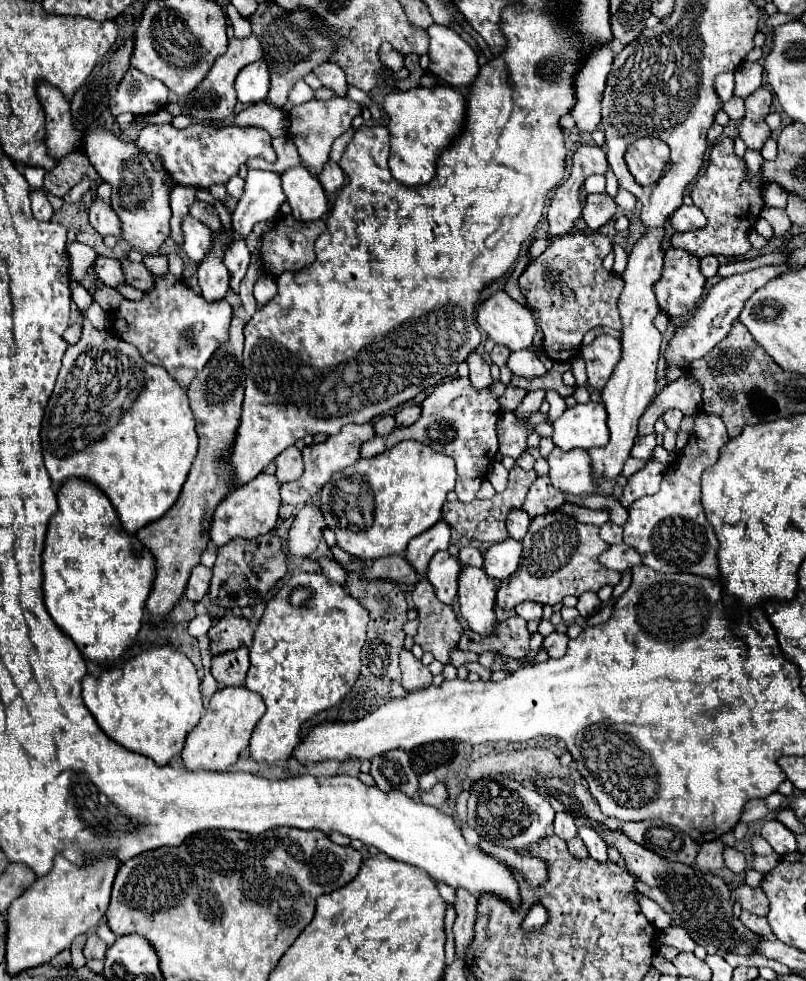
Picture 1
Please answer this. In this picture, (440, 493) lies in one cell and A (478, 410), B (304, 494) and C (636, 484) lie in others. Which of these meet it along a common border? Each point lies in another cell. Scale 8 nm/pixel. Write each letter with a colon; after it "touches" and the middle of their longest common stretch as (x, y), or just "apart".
A: touches (423, 444)
B: touches (336, 472)
C: apart

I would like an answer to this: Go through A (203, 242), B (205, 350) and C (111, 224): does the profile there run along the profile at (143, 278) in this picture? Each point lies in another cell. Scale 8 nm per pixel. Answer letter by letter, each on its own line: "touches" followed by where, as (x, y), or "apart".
A: apart
B: touches (152, 286)
C: apart

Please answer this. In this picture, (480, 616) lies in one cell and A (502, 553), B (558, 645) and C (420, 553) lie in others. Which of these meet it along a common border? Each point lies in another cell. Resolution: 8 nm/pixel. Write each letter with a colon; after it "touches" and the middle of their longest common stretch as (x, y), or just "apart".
A: touches (489, 576)
B: apart
C: apart

